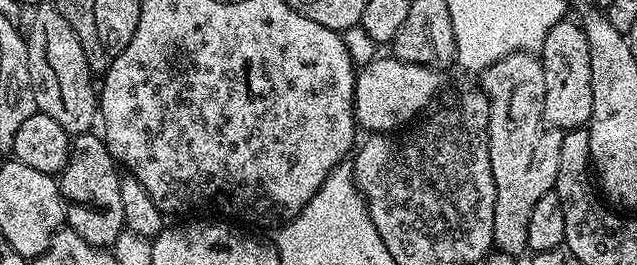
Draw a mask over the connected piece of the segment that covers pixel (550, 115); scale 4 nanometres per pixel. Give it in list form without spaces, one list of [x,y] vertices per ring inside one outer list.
[[[562,20],[547,32],[539,57],[543,68],[543,116],[552,129],[562,132],[579,130],[589,125],[591,116],[591,52],[587,36],[576,21]]]

